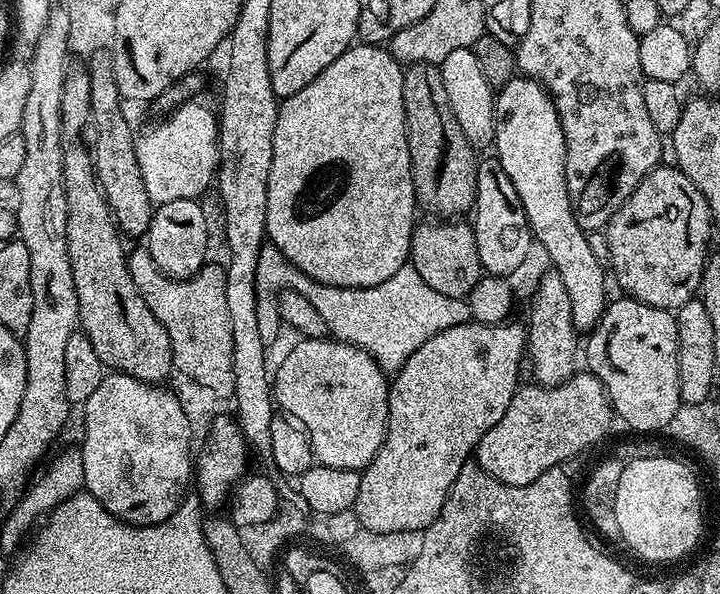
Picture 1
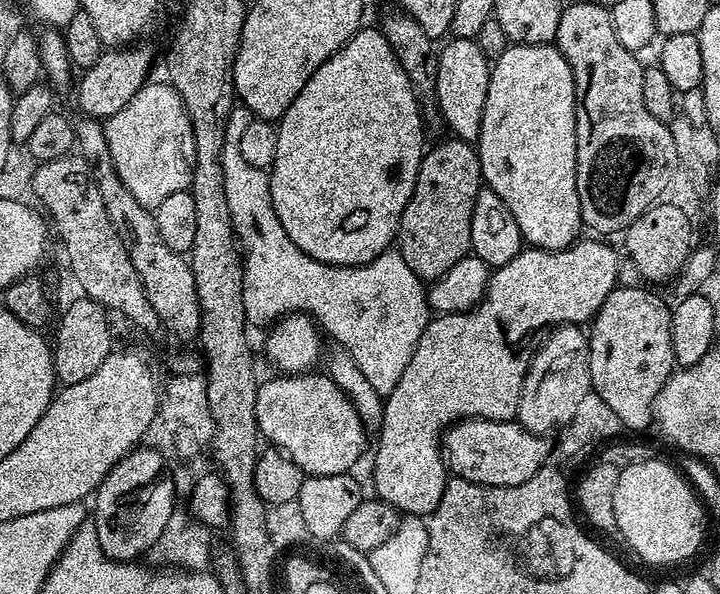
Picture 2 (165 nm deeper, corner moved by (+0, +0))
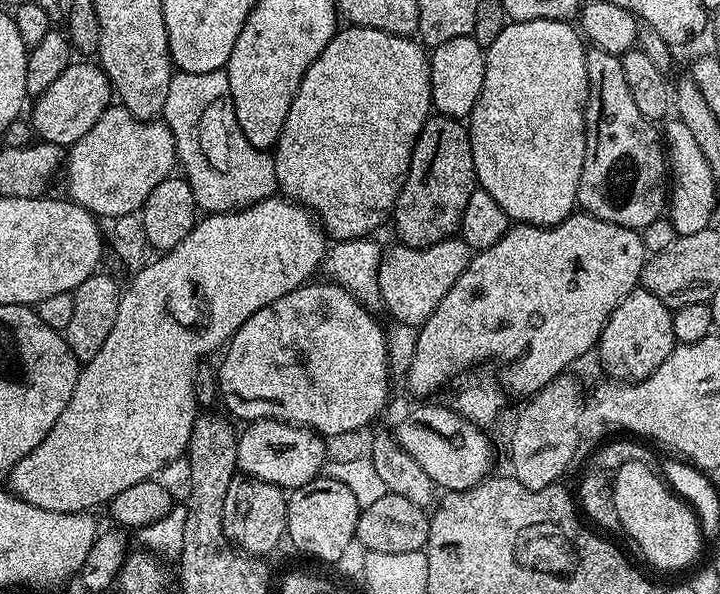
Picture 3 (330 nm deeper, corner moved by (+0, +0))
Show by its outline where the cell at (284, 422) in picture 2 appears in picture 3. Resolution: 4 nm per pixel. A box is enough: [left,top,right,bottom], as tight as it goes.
[236,420,325,490]

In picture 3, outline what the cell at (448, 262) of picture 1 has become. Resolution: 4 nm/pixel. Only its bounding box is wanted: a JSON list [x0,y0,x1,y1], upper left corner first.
[394,115,478,248]

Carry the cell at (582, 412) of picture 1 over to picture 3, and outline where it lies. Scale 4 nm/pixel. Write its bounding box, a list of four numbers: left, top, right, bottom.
[394,404,492,492]

